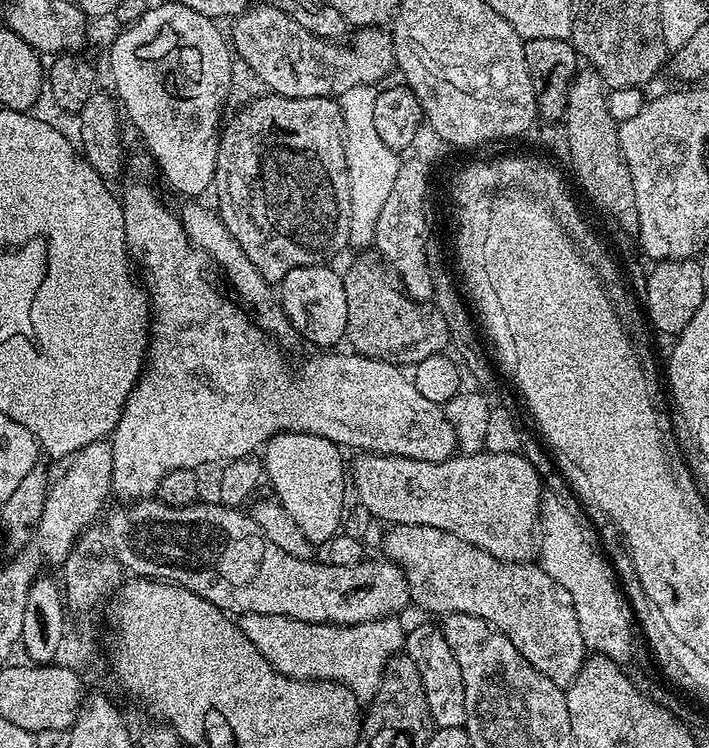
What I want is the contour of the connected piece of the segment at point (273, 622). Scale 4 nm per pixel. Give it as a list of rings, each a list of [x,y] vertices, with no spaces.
[[[248,612],[239,617],[238,623],[242,634],[254,642],[256,649],[289,680],[334,680],[350,689],[357,700],[372,701],[378,692],[378,686],[384,677],[388,659],[397,655],[406,644],[406,628],[399,624],[396,616],[383,616],[380,620],[370,620],[361,624],[315,624],[302,622],[282,614],[254,614]]]

